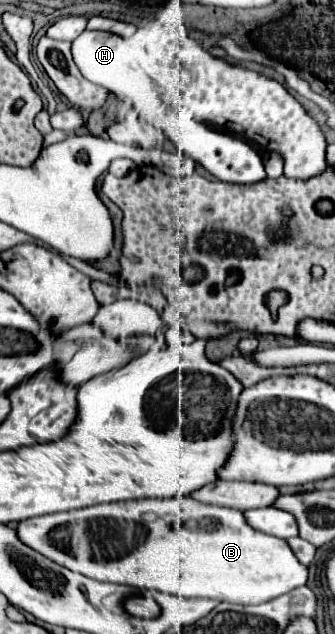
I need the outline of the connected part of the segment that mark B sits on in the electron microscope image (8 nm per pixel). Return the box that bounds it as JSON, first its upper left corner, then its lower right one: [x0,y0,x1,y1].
[17,496,307,604]

